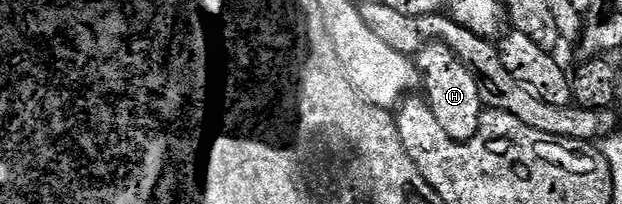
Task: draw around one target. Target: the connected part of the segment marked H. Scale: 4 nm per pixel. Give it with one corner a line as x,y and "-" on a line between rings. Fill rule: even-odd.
439,42
426,45
416,53
414,59
420,69
423,89
428,90
428,109
432,111
434,118
438,118
438,126
442,126
442,130
446,130
446,134
450,134
450,138
455,140
474,138
480,129
480,118
486,111
486,105
480,97
478,82
472,69
462,63
450,46

